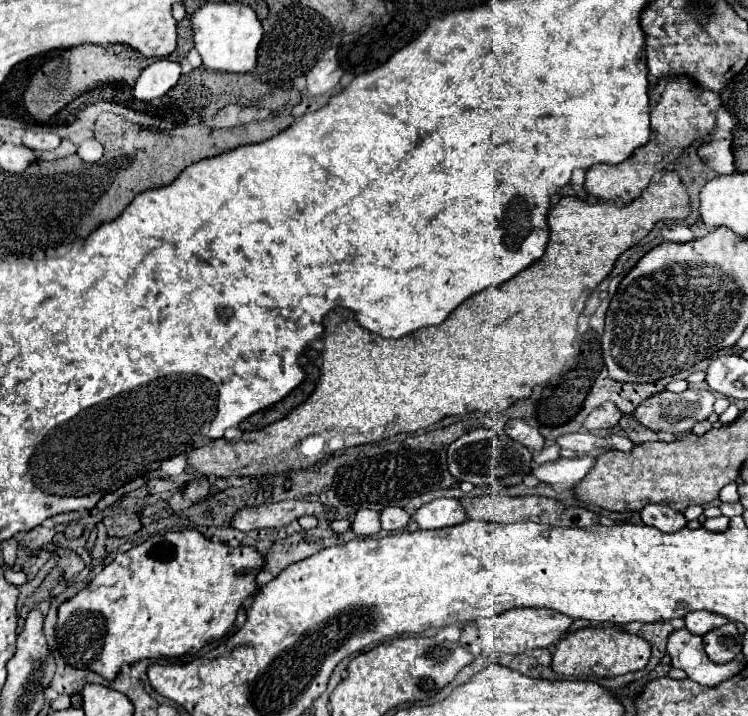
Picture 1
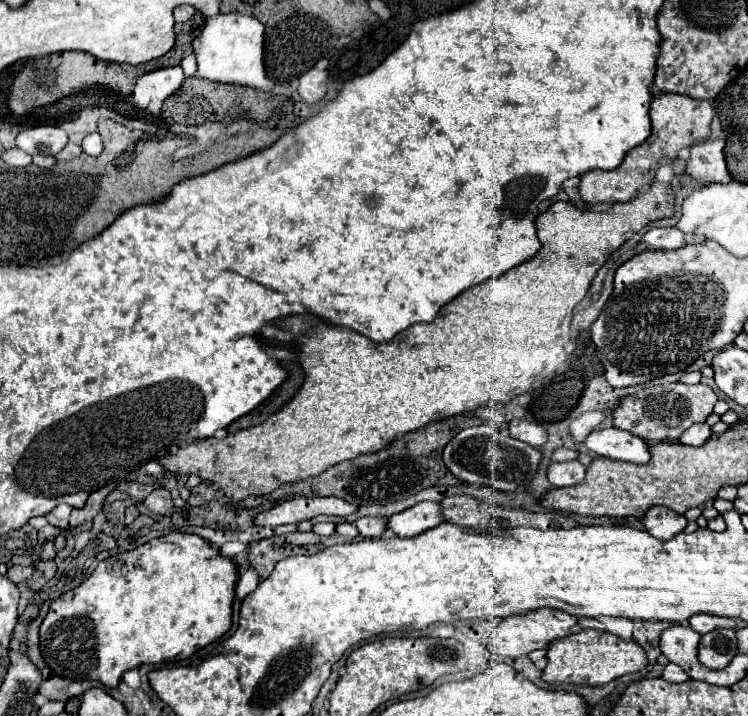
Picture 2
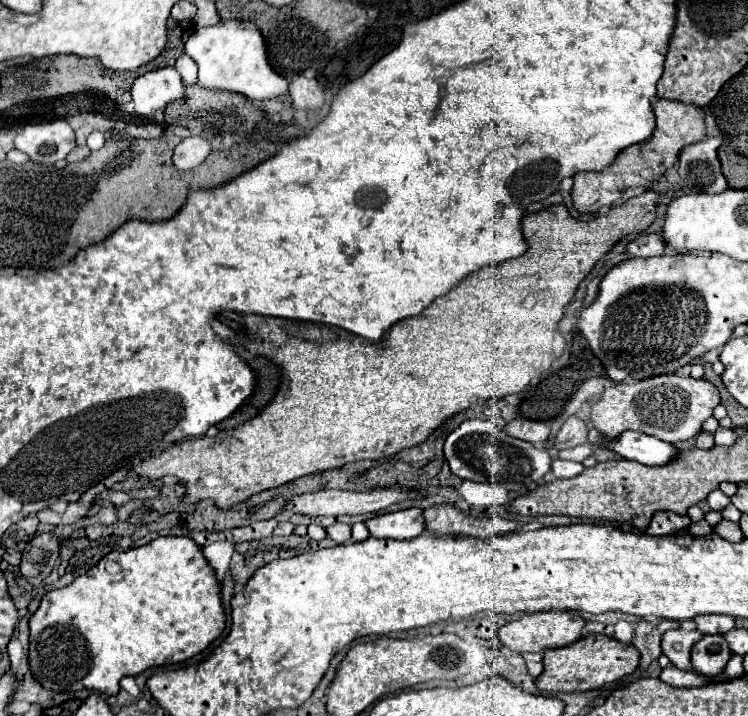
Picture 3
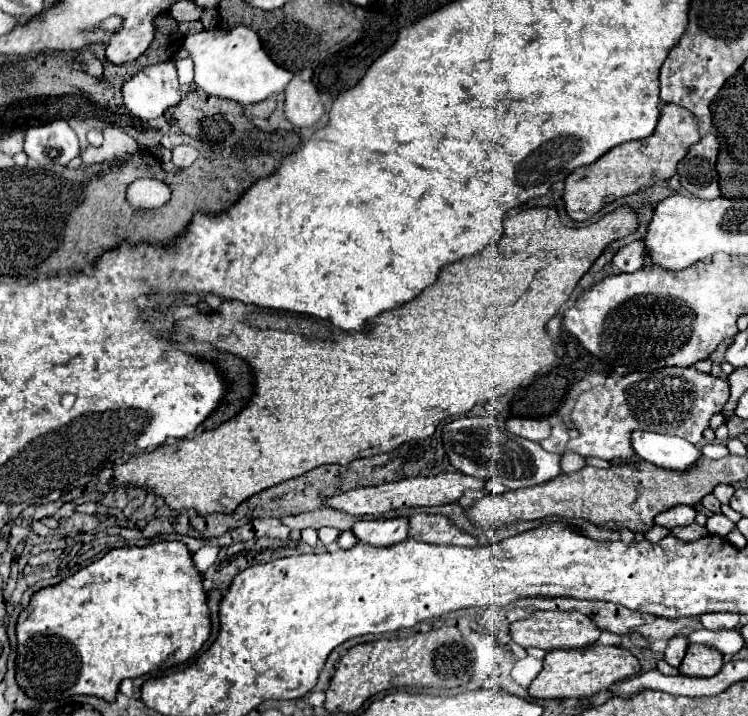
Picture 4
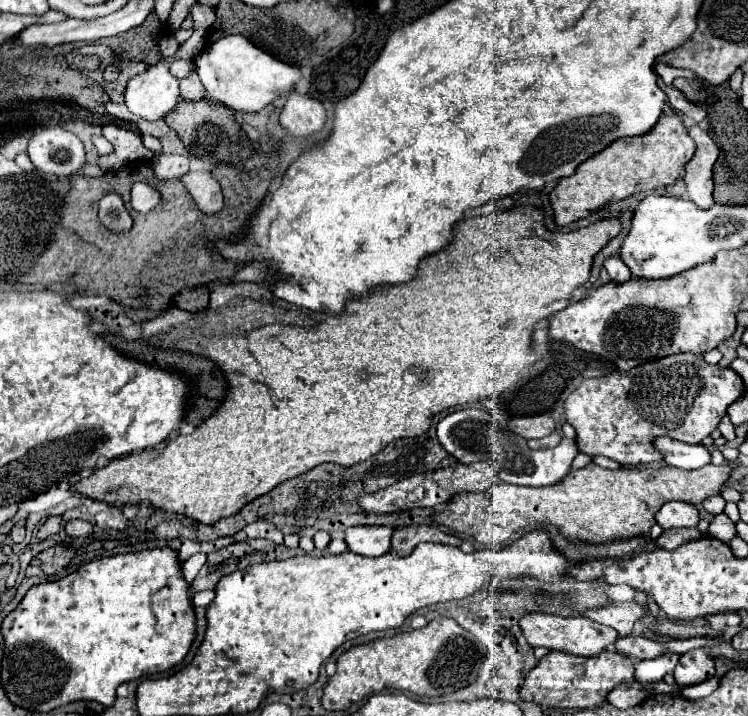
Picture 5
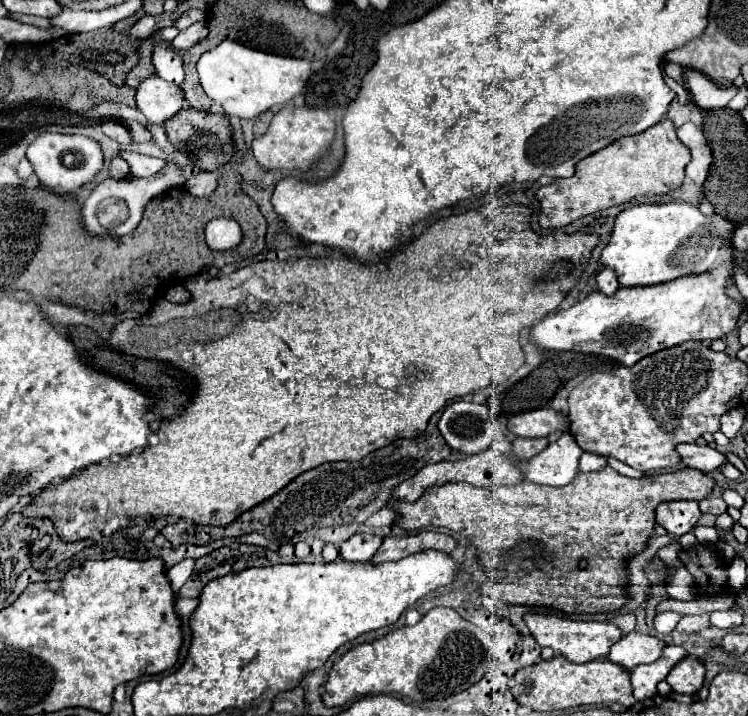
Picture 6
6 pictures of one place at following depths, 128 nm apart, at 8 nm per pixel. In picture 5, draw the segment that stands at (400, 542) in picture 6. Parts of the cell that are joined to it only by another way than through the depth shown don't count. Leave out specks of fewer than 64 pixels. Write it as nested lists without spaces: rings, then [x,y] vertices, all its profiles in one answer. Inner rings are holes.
[[[412,524],[412,526],[402,526],[394,530],[392,536],[392,550],[398,552],[400,556],[408,556],[416,544],[420,542],[438,542],[438,544],[452,544],[460,546],[464,540],[442,532],[438,526],[426,526],[426,524]]]

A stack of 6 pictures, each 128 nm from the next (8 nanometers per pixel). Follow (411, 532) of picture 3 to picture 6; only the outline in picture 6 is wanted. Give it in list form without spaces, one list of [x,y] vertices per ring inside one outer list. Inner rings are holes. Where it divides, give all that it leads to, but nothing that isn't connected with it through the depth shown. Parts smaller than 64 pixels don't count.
[[[354,534],[340,546],[340,556],[350,562],[368,562],[378,552],[382,540],[376,534]]]

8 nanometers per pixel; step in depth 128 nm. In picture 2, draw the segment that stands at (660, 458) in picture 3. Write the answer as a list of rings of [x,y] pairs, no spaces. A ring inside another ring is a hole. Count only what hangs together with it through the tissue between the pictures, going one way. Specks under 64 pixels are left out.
[[[620,428],[594,430],[586,436],[582,446],[598,456],[608,456],[614,460],[626,460],[634,464],[646,464],[650,460],[648,444]]]

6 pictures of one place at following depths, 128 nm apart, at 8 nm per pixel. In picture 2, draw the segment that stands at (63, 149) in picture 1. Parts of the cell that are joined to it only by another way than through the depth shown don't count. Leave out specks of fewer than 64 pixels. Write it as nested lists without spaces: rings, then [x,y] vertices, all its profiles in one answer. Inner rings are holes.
[[[68,142],[68,144],[66,144],[66,148],[64,148],[64,150],[60,150],[60,152],[56,154],[56,160],[72,160],[72,158],[80,156],[80,152],[82,152],[82,148],[80,148],[78,144]]]

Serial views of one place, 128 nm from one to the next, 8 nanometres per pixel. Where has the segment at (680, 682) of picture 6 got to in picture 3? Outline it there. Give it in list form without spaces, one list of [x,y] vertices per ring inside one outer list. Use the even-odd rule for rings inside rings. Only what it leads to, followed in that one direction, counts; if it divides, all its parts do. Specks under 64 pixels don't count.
[[[708,634],[692,648],[692,666],[698,674],[712,678],[726,668],[730,656],[732,650],[722,634]]]

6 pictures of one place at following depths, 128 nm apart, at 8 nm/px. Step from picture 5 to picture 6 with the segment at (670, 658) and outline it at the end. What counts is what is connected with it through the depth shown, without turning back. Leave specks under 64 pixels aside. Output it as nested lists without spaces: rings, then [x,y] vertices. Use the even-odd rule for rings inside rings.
[[[668,646],[664,648],[662,656],[652,664],[640,664],[632,670],[632,686],[634,686],[634,698],[646,700],[656,694],[658,682],[666,680],[674,664],[680,662],[688,652],[680,646]]]

